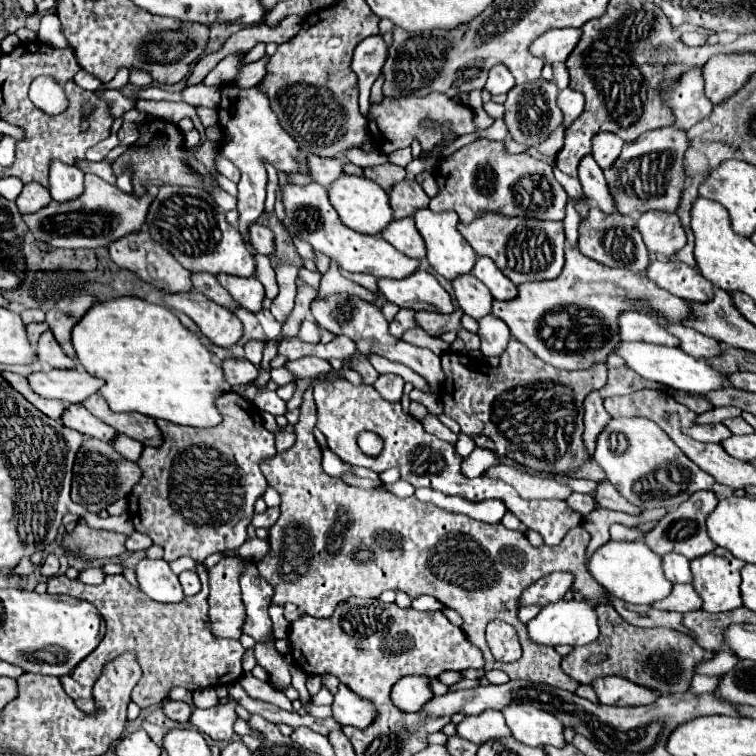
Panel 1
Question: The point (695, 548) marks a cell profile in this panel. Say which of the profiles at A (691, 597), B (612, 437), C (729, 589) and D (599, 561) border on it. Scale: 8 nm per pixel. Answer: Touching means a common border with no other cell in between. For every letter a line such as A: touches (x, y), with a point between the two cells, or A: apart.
A: apart
B: touches (689, 497)
C: touches (703, 554)
D: touches (651, 548)

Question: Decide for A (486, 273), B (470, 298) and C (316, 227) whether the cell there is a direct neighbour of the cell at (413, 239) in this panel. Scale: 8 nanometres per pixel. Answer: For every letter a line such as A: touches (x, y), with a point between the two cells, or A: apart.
A: apart
B: apart
C: touches (399, 250)

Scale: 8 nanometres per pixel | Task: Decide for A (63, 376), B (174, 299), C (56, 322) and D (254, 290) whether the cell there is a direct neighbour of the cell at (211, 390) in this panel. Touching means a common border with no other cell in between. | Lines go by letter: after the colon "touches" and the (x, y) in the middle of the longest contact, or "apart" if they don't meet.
A: touches (93, 376)
B: touches (167, 307)
C: touches (73, 326)
D: apart

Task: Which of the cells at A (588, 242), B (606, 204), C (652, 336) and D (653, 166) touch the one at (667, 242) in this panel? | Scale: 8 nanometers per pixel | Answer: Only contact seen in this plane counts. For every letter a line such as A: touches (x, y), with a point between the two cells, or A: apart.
A: touches (641, 236)
B: apart
C: apart
D: touches (657, 210)

